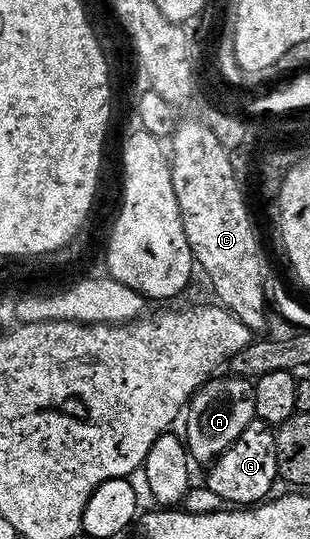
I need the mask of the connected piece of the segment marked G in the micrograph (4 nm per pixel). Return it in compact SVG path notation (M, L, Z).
M256 419L236 442L219 456L219 460L210 466L211 474L205 481L206 488L221 495L221 499L231 507L254 507L266 502L276 492L275 481L280 480L275 434L276 430L272 426Z

